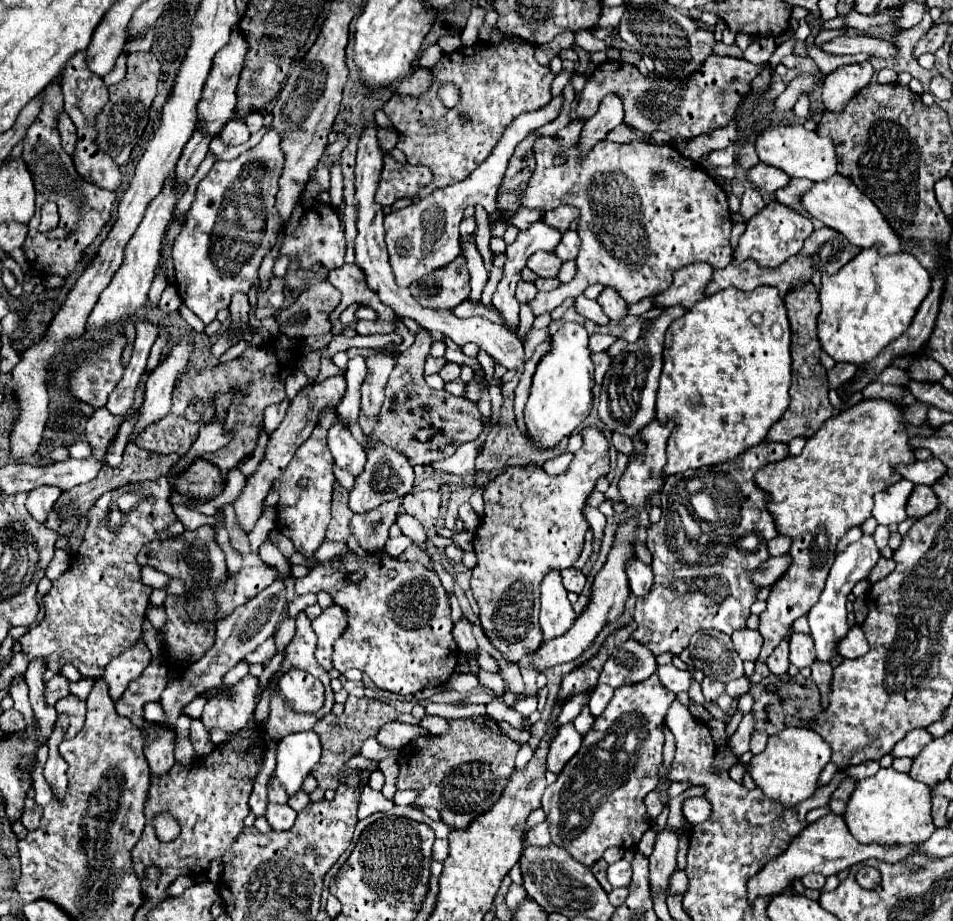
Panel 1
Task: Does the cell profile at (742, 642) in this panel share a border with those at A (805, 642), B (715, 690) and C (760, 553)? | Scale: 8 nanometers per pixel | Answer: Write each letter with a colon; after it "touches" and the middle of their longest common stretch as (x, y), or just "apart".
A: apart
B: apart
C: touches (737, 630)

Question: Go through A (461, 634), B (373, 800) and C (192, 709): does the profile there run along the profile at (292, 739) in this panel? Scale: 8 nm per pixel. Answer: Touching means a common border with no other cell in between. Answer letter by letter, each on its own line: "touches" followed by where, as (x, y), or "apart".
A: apart
B: apart
C: apart

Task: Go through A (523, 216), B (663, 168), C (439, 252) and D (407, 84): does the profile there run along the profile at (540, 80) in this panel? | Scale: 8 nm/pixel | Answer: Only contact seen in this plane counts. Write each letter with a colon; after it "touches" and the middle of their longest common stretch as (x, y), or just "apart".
A: apart
B: apart
C: touches (490, 149)
D: touches (421, 94)

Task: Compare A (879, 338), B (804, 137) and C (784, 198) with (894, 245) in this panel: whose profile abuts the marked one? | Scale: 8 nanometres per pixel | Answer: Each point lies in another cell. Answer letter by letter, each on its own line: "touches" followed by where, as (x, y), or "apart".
A: touches (882, 253)
B: touches (824, 180)
C: touches (800, 198)

